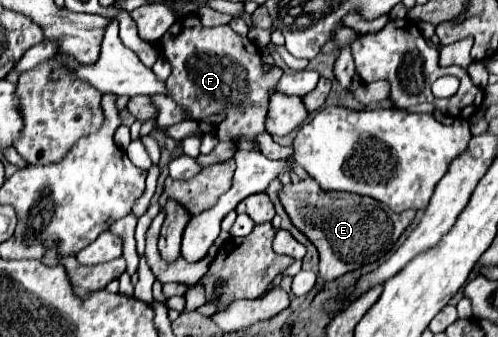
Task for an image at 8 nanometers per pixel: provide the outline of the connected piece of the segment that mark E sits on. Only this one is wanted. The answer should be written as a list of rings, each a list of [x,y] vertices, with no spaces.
[[[314,179],[284,185],[280,199],[292,223],[316,245],[320,253],[320,277],[324,281],[332,281],[384,257],[416,215],[414,209],[394,213],[384,203],[362,195],[322,191]]]

